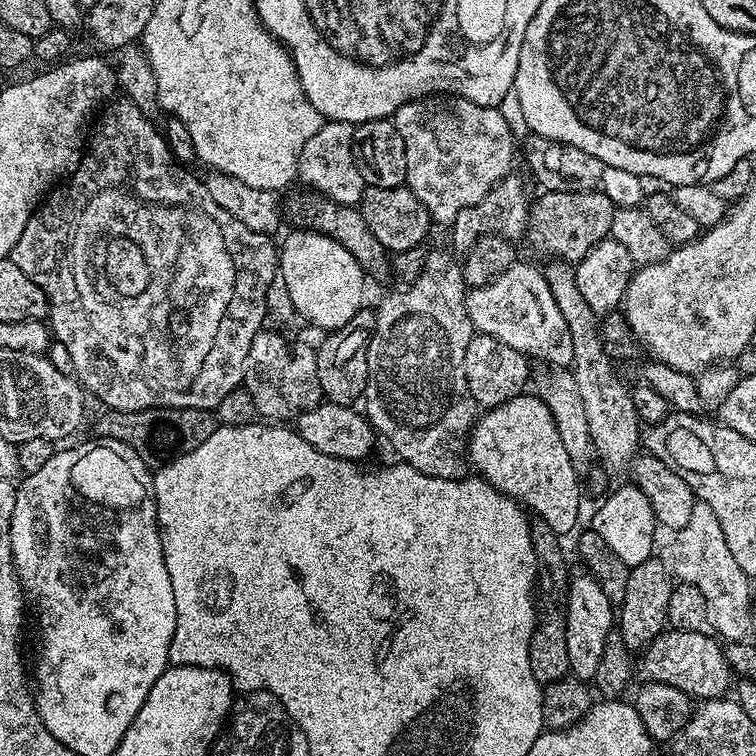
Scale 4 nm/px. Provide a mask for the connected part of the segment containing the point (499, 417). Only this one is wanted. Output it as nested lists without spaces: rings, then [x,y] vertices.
[[[521,394],[502,406],[487,409],[472,428],[471,437],[466,444],[466,456],[471,467],[480,471],[477,473],[491,488],[498,489],[502,495],[509,496],[527,509],[533,517],[546,522],[550,530],[567,534],[575,526],[576,515],[580,512],[581,481],[562,446],[550,410],[535,394]]]

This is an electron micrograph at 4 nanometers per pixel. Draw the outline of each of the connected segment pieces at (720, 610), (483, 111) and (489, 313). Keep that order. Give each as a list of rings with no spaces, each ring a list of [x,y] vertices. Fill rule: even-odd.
[[[696,503],[691,511],[686,526],[675,533],[676,545],[672,548],[670,568],[677,581],[698,586],[702,590],[702,598],[706,598],[706,610],[710,614],[710,622],[714,622],[714,633],[724,642],[744,642],[749,639],[748,631],[752,628],[752,588],[750,578],[738,566],[734,554],[730,554],[730,546],[726,546],[726,534],[722,534],[722,526],[718,526],[718,518],[714,518],[714,510],[708,504]]]
[[[455,94],[411,100],[397,110],[394,123],[406,146],[404,184],[426,206],[429,217],[444,226],[466,206],[474,206],[490,194],[499,180],[513,171],[512,128],[500,108],[478,106]]]
[[[517,262],[498,274],[486,286],[471,289],[464,297],[464,305],[473,329],[481,336],[493,336],[498,342],[506,342],[524,356],[538,356],[552,366],[571,365],[574,358],[574,342],[566,326],[554,294],[546,282],[543,271],[532,264]]]

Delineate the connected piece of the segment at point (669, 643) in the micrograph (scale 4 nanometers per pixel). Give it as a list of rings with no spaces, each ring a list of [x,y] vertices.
[[[665,630],[657,640],[648,644],[641,656],[644,656],[638,660],[641,681],[653,680],[674,686],[700,702],[727,697],[734,684],[732,667],[728,665],[725,649],[715,635]]]

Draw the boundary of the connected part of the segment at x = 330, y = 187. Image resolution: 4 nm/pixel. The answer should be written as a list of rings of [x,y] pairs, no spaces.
[[[341,120],[321,123],[319,130],[306,142],[306,146],[302,146],[295,175],[300,176],[302,183],[308,184],[304,186],[325,196],[327,200],[333,200],[336,204],[356,206],[360,203],[366,185],[358,170],[358,164],[354,162],[352,129],[353,125]]]

